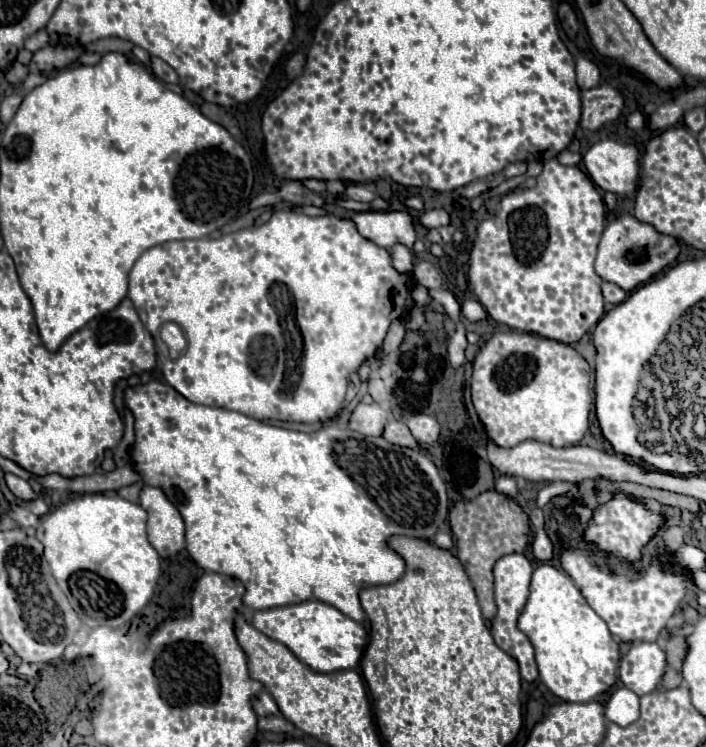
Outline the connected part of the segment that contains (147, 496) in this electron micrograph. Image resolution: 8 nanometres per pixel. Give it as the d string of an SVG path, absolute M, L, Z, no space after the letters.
M144 485L140 505L148 513L148 539L162 557L176 555L184 547L184 521L160 487Z

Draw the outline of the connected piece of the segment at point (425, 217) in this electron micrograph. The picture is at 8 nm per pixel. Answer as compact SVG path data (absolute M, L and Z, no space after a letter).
M432 209L432 211L426 211L418 217L418 223L426 229L434 229L434 227L446 227L450 223L450 215L448 211L444 209Z

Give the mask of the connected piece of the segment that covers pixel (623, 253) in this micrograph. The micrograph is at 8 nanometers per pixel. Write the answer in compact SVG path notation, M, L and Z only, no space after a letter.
M622 213L606 225L598 243L594 269L604 281L614 283L626 293L630 293L636 287L654 279L654 275L658 275L664 267L672 265L678 253L680 253L680 243L676 237L658 233L654 225L638 221L632 213Z

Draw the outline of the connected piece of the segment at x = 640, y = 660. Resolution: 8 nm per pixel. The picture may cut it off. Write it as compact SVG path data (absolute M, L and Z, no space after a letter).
M636 641L620 661L620 681L636 695L652 693L666 671L666 651L658 643Z

